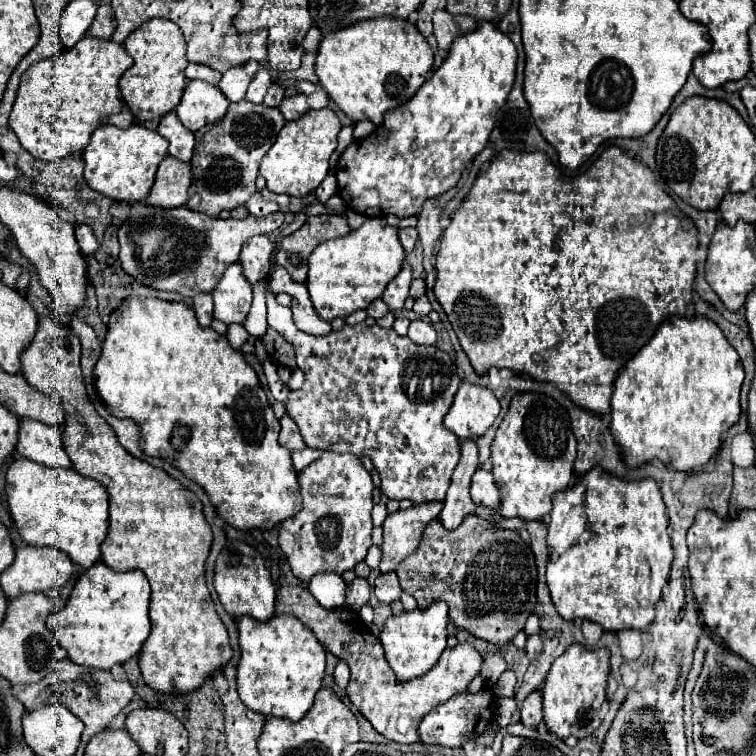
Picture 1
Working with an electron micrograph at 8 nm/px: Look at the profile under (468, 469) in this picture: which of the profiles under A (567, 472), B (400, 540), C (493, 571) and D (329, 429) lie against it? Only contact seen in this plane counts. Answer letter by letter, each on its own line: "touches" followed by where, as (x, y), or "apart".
A: touches (500, 513)
B: touches (441, 509)
C: touches (463, 520)
D: touches (453, 471)

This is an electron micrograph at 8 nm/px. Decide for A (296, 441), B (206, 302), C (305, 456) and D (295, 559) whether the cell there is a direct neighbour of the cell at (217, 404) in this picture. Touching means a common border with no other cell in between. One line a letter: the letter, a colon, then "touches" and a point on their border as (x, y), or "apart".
A: touches (278, 438)
B: touches (197, 319)
C: touches (292, 463)
D: touches (301, 501)

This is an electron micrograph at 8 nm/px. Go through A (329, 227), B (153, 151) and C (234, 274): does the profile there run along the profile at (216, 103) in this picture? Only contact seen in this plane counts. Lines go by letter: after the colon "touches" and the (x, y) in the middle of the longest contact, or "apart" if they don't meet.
A: apart
B: apart
C: apart

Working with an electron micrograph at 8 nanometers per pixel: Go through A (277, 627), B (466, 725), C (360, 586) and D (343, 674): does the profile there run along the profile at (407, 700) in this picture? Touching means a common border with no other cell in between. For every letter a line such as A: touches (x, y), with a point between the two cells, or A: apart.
A: touches (305, 626)
B: touches (434, 708)
C: touches (352, 608)
D: touches (349, 670)

